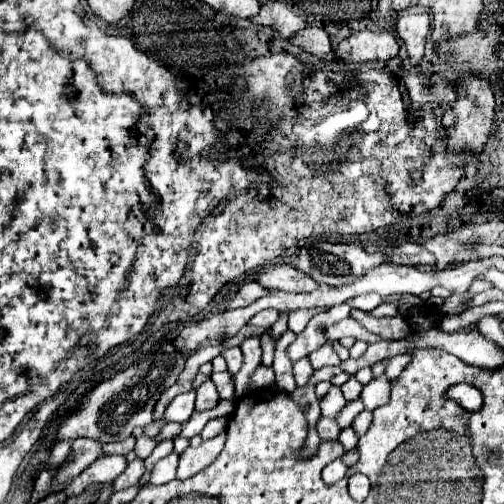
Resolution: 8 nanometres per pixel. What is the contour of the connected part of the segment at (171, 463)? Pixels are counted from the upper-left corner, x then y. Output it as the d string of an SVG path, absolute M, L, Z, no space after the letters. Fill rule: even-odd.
M171 453L171 455L163 457L161 461L157 461L153 471L151 471L151 481L149 483L165 485L165 483L173 481L175 479L175 471L177 471L177 461L179 461L177 453Z

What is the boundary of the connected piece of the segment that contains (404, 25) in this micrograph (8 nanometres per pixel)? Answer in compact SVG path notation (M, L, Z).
M407 7L397 17L397 35L407 47L407 53L411 57L411 65L417 65L423 59L425 39L429 31L429 15L425 7Z

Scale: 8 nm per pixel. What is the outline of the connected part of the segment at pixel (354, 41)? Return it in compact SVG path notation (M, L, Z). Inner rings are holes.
M357 31L343 39L335 55L345 63L367 63L367 61L389 61L399 53L399 43L391 31Z

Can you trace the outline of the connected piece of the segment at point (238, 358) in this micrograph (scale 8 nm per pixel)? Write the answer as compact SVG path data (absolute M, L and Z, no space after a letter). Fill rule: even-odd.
M231 347L231 349L225 349L221 355L223 355L225 361L227 361L227 371L229 371L231 375L235 375L235 373L241 369L241 363L243 363L241 349L239 349L239 347Z

